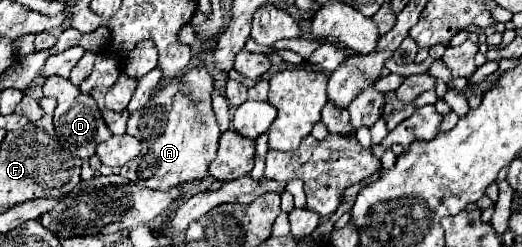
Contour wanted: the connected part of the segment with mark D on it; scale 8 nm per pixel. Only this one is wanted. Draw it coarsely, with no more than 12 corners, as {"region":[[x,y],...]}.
{"region":[[49,76],[55,134],[87,160],[107,130],[95,100],[67,78]]}

